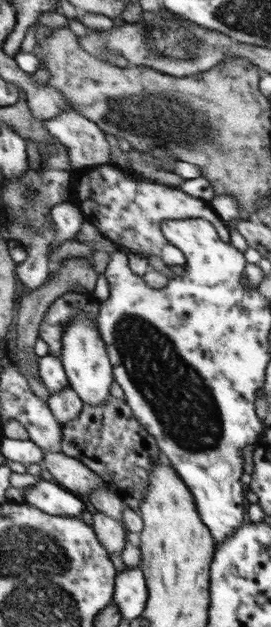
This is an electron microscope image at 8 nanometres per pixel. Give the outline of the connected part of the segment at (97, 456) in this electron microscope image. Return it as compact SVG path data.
M111 396L106 405L100 406L84 403L81 417L63 425L62 432L62 447L59 448L59 451L68 457L77 459L80 463L84 463L94 473L98 473L110 487L109 490L114 492L124 505L127 504L130 509L139 513L141 502L149 493L153 467L160 461L160 446L157 443L157 438L149 433L146 428L141 427L126 399Z

